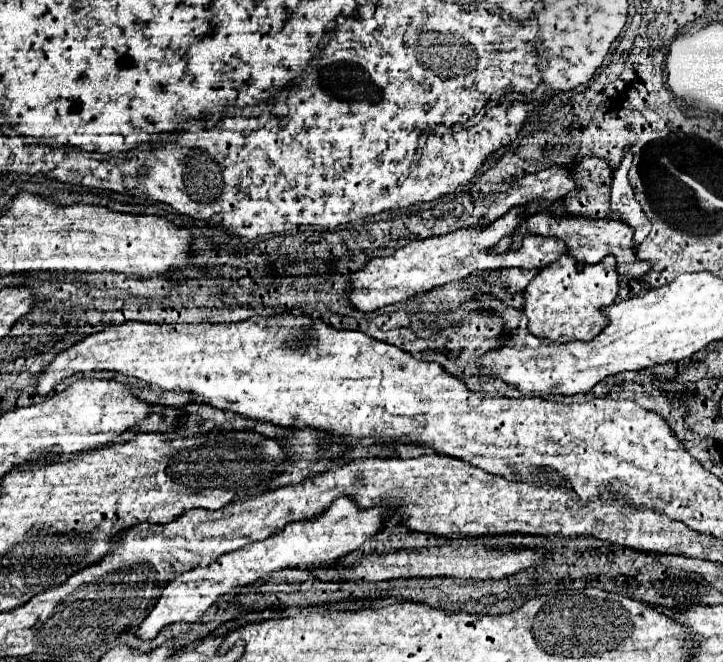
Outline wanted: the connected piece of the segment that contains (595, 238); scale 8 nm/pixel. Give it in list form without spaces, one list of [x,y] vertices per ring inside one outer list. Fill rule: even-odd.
[[[541,211],[537,215],[531,215],[527,221],[521,223],[519,229],[515,229],[515,233],[503,237],[495,249],[491,249],[491,253],[507,253],[507,251],[515,251],[521,247],[521,241],[525,235],[543,235],[543,237],[557,237],[567,245],[567,255],[571,255],[575,261],[583,261],[583,263],[599,263],[603,257],[613,255],[617,261],[617,273],[621,277],[629,277],[629,279],[639,279],[643,273],[647,273],[649,265],[635,259],[635,251],[633,251],[633,233],[629,225],[623,225],[623,221],[617,219],[587,219],[587,217],[557,217],[551,211]]]

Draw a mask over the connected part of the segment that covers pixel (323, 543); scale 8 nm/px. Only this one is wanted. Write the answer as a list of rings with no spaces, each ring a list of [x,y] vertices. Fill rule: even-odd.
[[[339,497],[333,501],[333,505],[319,515],[315,521],[301,521],[301,523],[289,523],[283,531],[271,535],[265,541],[249,543],[237,551],[221,555],[213,565],[207,567],[195,567],[181,577],[175,577],[167,589],[163,589],[163,595],[159,597],[155,609],[145,617],[145,621],[133,631],[139,639],[151,641],[159,635],[159,631],[171,623],[195,623],[215,601],[217,597],[229,593],[235,587],[243,587],[249,583],[255,583],[261,575],[281,571],[287,567],[299,567],[299,565],[321,565],[321,563],[333,563],[347,553],[359,549],[365,541],[369,541],[383,525],[383,515],[391,513],[391,509],[357,509],[353,505],[351,497]]]

